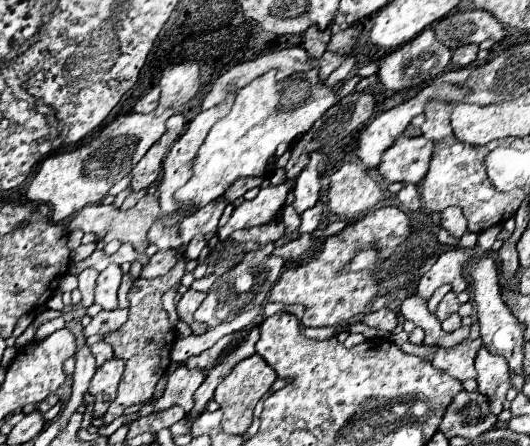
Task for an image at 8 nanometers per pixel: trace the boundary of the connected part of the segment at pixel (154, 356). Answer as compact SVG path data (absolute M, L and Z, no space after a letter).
M179 261L171 269L171 273L167 273L163 277L157 277L157 279L137 279L133 283L131 291L129 291L131 307L129 307L127 323L121 329L105 335L105 341L113 347L114 356L121 357L125 361L125 373L123 373L123 379L119 383L117 397L109 405L109 411L103 417L105 425L109 425L119 415L123 415L129 405L137 405L137 403L147 401L153 395L157 381L169 369L169 365L171 365L169 351L171 351L171 347L173 347L173 343L177 339L177 333L175 333L175 327L169 321L167 311L161 307L161 295L169 287L179 283L183 273L185 273L185 261Z

